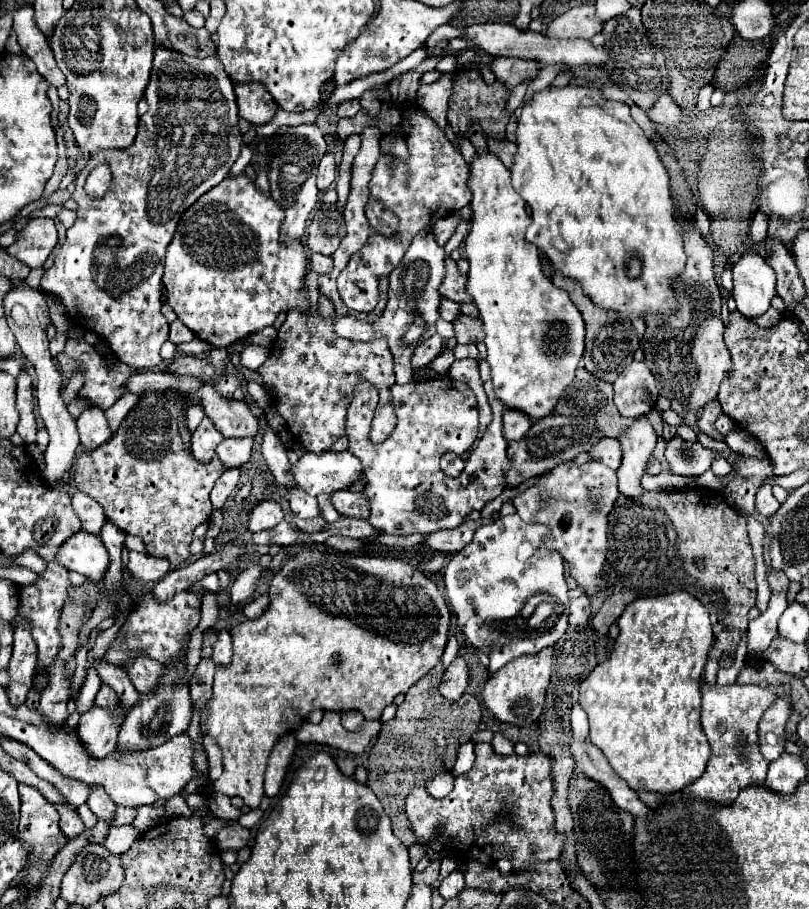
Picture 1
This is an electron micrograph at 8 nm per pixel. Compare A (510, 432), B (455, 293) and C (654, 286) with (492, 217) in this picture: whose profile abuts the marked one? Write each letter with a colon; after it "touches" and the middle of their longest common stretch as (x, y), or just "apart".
A: touches (520, 413)
B: touches (466, 288)
C: touches (530, 242)

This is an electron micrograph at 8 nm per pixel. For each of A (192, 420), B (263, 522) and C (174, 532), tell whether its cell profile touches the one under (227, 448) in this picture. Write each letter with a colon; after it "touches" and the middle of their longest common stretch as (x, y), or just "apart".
A: apart
B: apart
C: touches (219, 462)

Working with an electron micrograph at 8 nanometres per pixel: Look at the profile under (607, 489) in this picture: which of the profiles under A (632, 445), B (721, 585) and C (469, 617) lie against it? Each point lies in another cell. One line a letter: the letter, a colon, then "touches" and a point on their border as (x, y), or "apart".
A: touches (617, 482)
B: touches (608, 544)
C: touches (544, 538)

